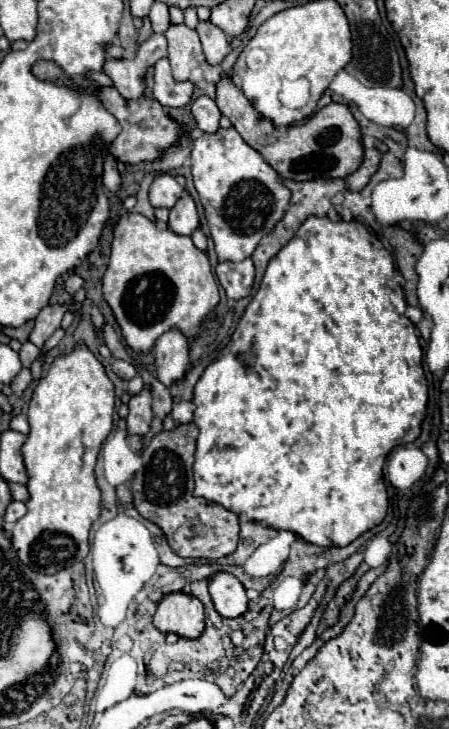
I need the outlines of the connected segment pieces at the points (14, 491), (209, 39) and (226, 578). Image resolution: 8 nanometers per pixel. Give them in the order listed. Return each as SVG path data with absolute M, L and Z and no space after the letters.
M8 482L8 485L10 486L10 492L14 500L22 501L23 503L29 500L29 492L25 485L12 482Z
M200 22L196 32L200 36L206 62L210 66L218 66L230 52L228 36L224 36L224 32L220 32L220 28L216 28L212 22Z
M218 572L210 578L210 596L222 618L238 618L248 610L244 586L228 572Z

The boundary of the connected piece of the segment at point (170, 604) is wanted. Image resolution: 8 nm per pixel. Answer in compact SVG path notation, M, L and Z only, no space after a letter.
M166 594L158 602L154 626L164 634L172 632L182 638L194 640L204 632L204 606L192 594Z

